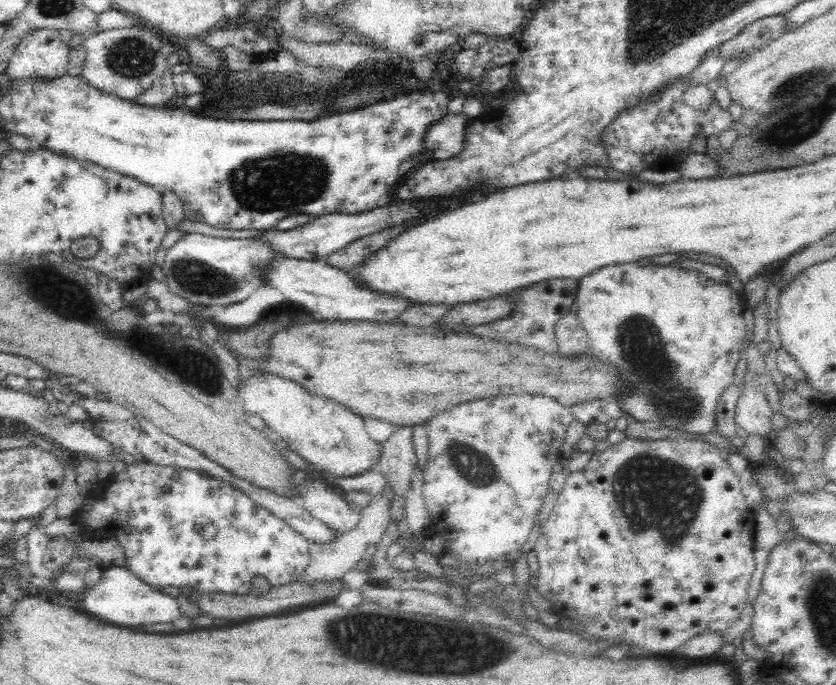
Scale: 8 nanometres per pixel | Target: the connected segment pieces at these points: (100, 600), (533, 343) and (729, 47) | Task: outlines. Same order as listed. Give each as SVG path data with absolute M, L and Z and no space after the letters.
M106 567L99 582L88 590L82 606L89 616L122 627L142 628L149 624L173 622L181 618L177 598L172 598L158 588L138 580L124 567Z
M550 279L533 284L512 294L512 297L515 297L515 309L510 316L493 323L472 326L471 333L486 340L493 339L502 343L507 341L546 352L556 352L556 322L560 320L560 316L570 312L570 304L577 298L577 292L578 287L574 279Z
M784 15L764 17L743 28L735 37L718 47L718 54L725 60L748 60L763 46L779 39L788 30Z

